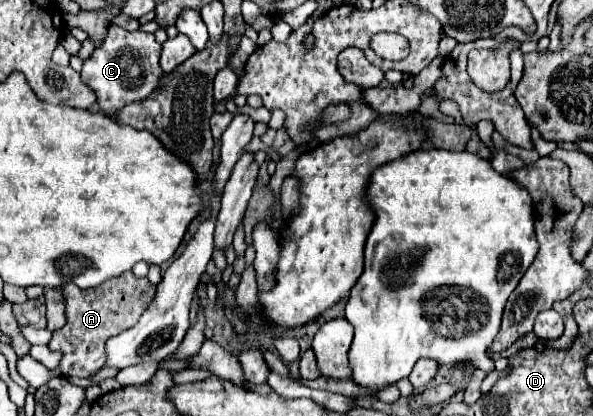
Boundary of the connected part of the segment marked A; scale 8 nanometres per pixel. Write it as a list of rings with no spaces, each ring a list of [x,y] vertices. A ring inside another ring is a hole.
[[[132,271],[122,273],[116,279],[108,279],[102,285],[94,289],[78,289],[76,285],[66,285],[62,287],[66,295],[66,325],[58,331],[54,331],[50,349],[62,351],[64,357],[60,361],[60,373],[64,377],[92,377],[96,375],[104,363],[106,363],[106,353],[104,353],[104,343],[120,335],[122,331],[130,329],[136,325],[144,309],[154,297],[156,287],[148,283],[148,279],[138,279],[132,275]]]

